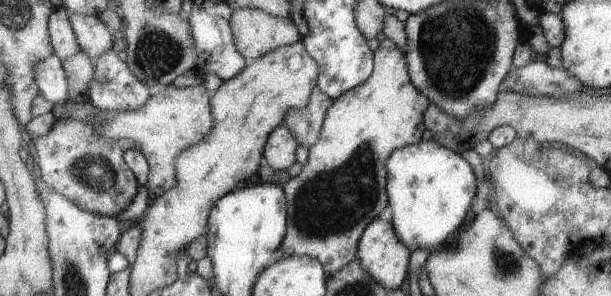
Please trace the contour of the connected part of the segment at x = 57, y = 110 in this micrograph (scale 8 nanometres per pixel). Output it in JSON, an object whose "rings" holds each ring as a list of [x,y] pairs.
{"rings":[[[203,84],[186,88],[167,86],[163,94],[151,96],[148,104],[139,110],[108,111],[97,109],[90,102],[65,101],[54,104],[51,112],[56,119],[69,117],[90,122],[98,133],[109,140],[130,140],[147,156],[151,164],[146,187],[151,200],[155,200],[160,194],[167,193],[176,185],[176,158],[181,152],[192,145],[197,145],[212,132],[214,116],[211,100],[212,93],[209,93]]]}

